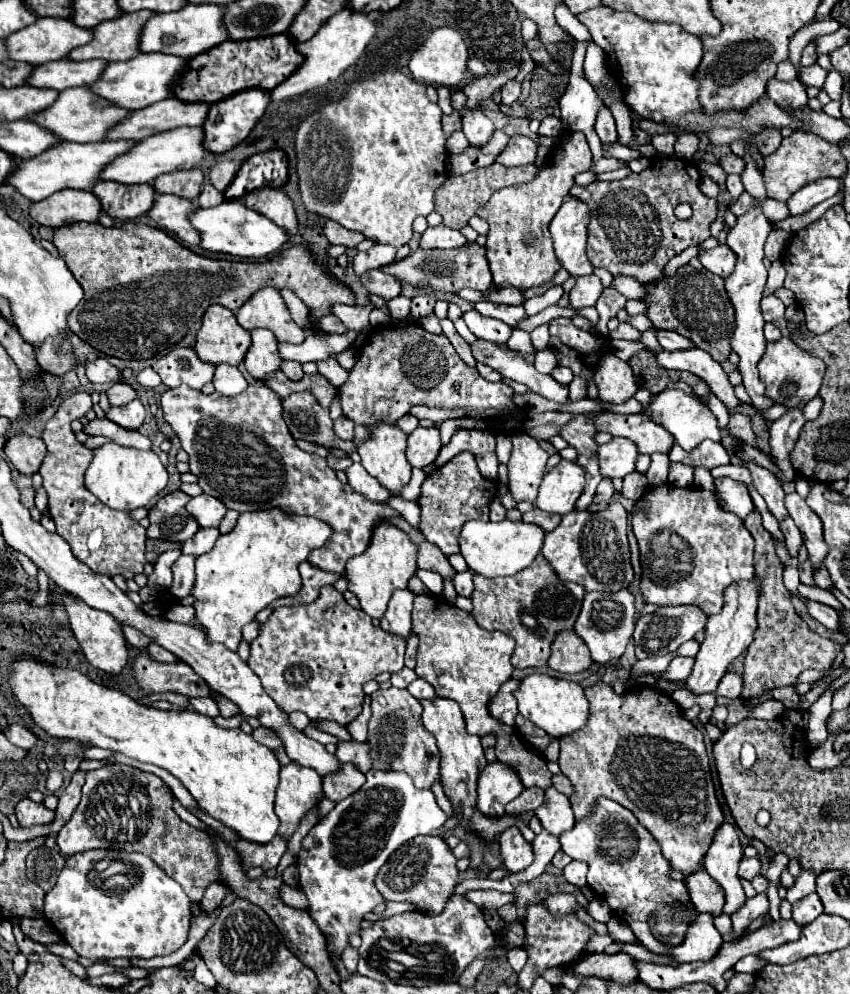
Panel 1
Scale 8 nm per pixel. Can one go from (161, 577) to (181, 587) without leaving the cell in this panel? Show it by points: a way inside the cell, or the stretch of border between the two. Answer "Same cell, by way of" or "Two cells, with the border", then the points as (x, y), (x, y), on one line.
Two cells, with the border (168, 591), (168, 589), (171, 587), (171, 584), (173, 583), (172, 565), (182, 556), (182, 554)

